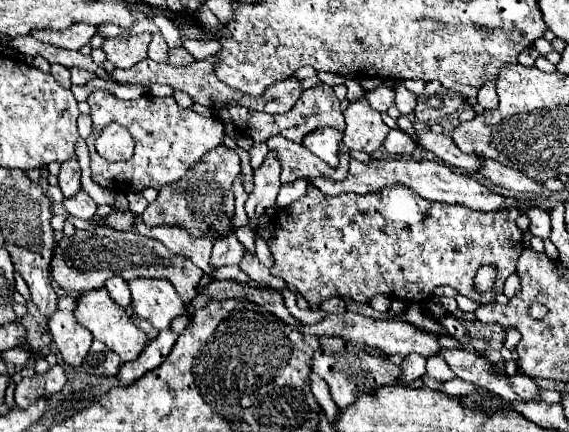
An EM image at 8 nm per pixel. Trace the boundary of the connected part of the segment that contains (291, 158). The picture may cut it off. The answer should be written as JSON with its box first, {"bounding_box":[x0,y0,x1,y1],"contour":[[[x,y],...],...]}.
{"bounding_box":[267,136,349,184],"contour":[[[273,136],[271,140],[267,140],[269,150],[277,152],[279,162],[283,166],[281,172],[281,184],[289,184],[297,178],[313,178],[313,176],[329,176],[329,178],[343,178],[347,172],[347,162],[349,162],[349,154],[341,154],[339,156],[339,166],[337,168],[329,168],[323,160],[319,160],[315,154],[307,152],[301,144],[293,144],[287,138],[281,136]]]}

